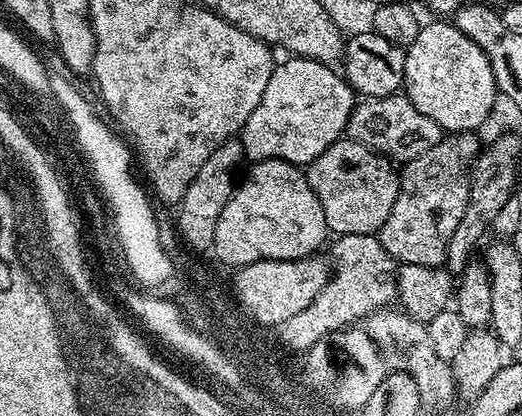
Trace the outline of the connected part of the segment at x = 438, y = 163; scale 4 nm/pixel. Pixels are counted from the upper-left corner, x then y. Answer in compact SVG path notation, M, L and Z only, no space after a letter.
M473 132L446 135L427 154L419 154L400 169L399 195L379 233L383 249L397 264L428 268L444 265L447 242L451 242L451 234L455 234L455 226L467 210L469 174L483 148L482 141L475 137Z

